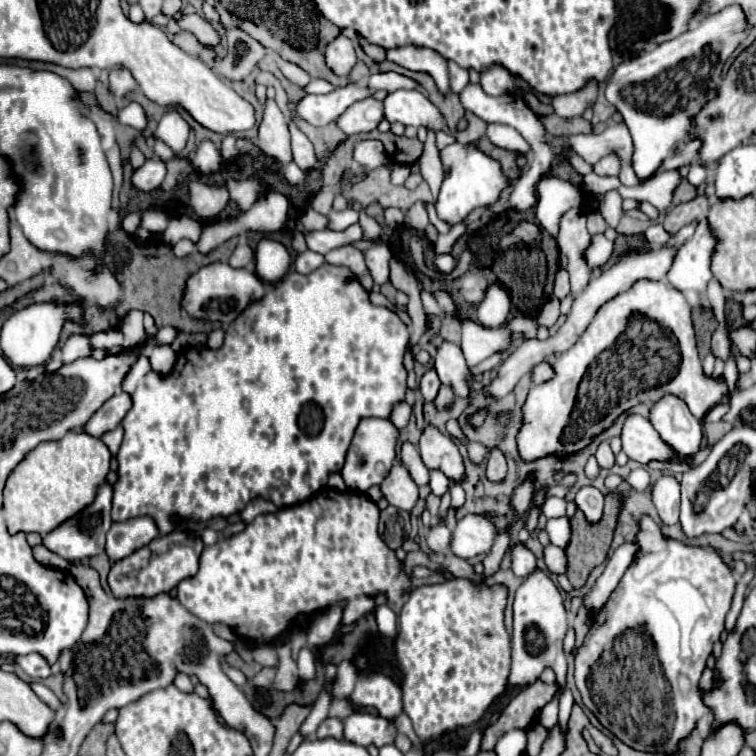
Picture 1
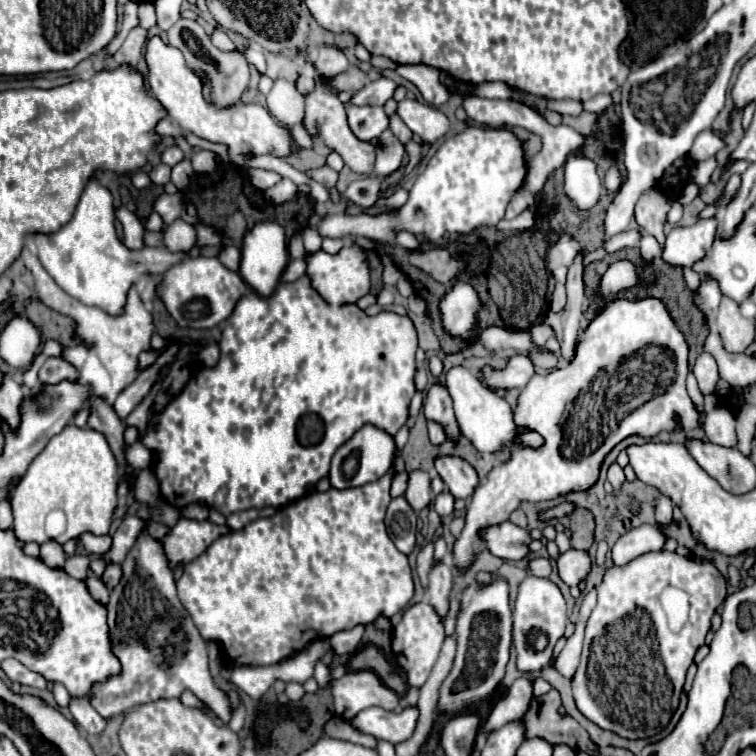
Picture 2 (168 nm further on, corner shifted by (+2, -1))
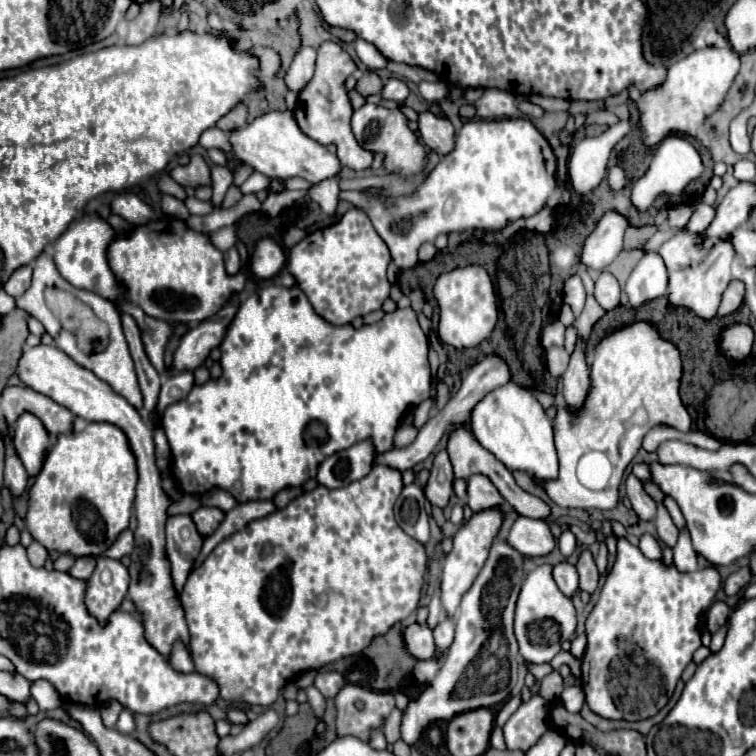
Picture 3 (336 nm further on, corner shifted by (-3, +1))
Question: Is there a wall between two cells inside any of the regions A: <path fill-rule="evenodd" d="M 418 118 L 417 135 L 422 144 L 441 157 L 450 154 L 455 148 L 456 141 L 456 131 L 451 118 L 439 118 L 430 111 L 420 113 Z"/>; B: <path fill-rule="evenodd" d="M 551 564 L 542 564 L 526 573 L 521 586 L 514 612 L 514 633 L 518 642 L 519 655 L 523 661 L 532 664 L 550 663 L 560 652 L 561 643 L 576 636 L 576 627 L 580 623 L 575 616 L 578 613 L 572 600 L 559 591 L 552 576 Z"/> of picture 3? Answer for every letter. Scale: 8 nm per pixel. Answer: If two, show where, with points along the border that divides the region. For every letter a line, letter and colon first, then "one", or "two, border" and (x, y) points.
A: one
B: one

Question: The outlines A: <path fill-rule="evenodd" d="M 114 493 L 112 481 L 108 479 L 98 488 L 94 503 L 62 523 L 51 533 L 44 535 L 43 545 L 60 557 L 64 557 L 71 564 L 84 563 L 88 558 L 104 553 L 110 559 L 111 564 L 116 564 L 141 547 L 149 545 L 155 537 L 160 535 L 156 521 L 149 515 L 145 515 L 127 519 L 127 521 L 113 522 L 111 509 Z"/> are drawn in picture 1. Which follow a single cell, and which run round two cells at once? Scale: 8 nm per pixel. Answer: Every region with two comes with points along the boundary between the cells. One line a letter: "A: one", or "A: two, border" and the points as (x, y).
A: two, border (112, 521), (105, 534), (105, 552)

